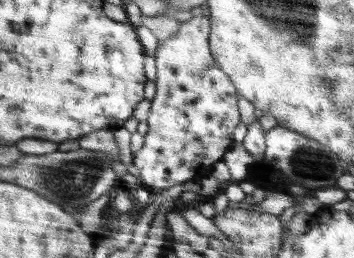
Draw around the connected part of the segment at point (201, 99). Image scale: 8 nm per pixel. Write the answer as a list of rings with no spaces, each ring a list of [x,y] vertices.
[[[192,16],[192,18],[186,22],[180,24],[180,28],[176,33],[172,34],[170,38],[159,41],[158,48],[156,48],[156,95],[150,101],[151,108],[149,111],[147,123],[148,131],[144,135],[144,143],[142,149],[133,155],[134,167],[140,172],[140,182],[143,187],[151,190],[152,192],[160,192],[167,190],[174,185],[184,185],[184,181],[196,177],[196,175],[204,175],[205,177],[210,176],[212,173],[212,165],[216,161],[222,161],[222,155],[226,152],[226,149],[232,145],[232,131],[234,127],[240,123],[240,115],[238,115],[238,107],[236,107],[236,101],[238,101],[239,93],[236,93],[235,84],[232,83],[230,76],[219,66],[219,62],[212,55],[210,46],[210,35],[211,35],[211,20],[208,16]]]

